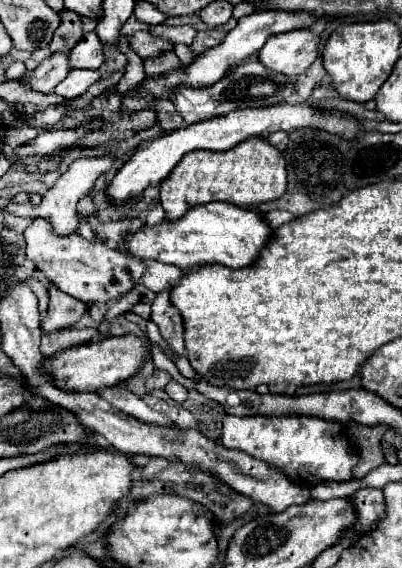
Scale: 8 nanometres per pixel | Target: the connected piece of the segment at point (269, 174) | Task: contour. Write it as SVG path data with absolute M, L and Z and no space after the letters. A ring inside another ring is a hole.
M250 138L242 144L238 144L234 150L228 152L190 152L186 158L178 162L178 168L174 168L174 174L166 178L166 182L160 186L160 204L166 210L166 220L178 220L184 216L184 212L198 204L208 202L232 202L236 206L254 206L262 202L270 202L280 198L286 192L286 164L282 154L270 146L264 138Z

